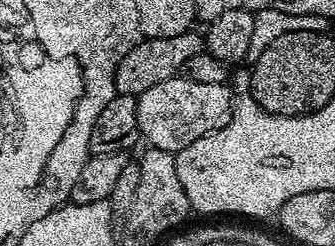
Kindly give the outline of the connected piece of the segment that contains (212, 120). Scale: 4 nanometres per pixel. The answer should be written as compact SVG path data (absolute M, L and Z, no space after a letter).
M173 77L152 85L137 96L138 130L143 140L156 149L177 153L200 137L218 131L230 119L235 100L226 83L205 84L187 77Z

